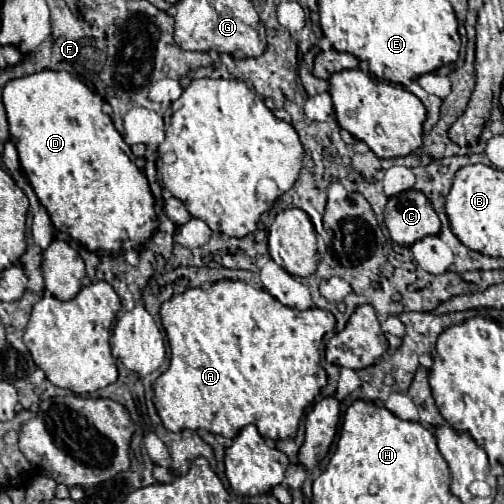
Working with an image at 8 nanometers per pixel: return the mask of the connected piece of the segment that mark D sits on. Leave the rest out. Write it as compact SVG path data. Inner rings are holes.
M40 71L8 81L2 91L2 101L10 125L10 139L18 149L20 165L58 231L68 231L72 239L80 241L90 251L118 255L126 249L138 249L138 245L158 229L154 197L146 175L124 153L130 151L130 147L116 131L110 115L102 111L102 97L96 95L94 89L68 71Z

